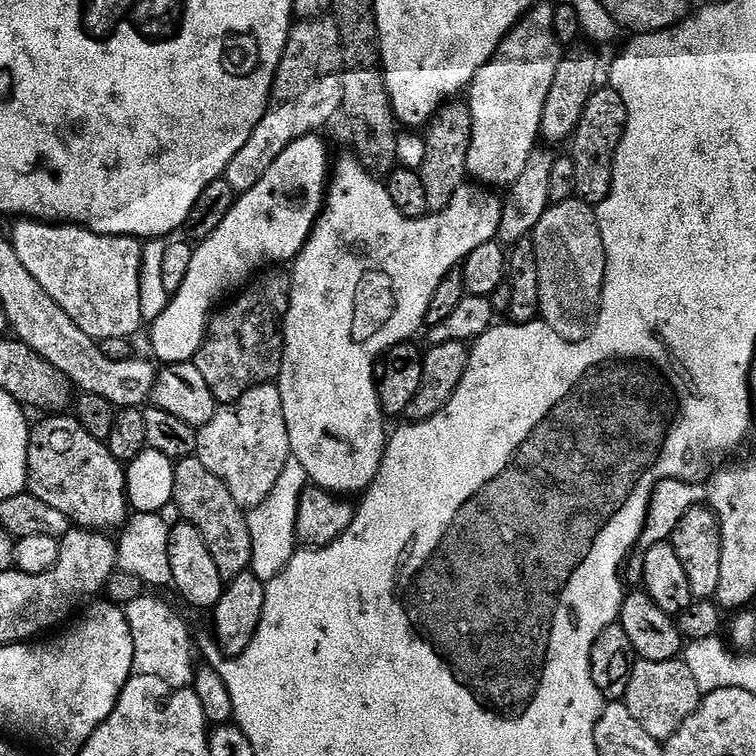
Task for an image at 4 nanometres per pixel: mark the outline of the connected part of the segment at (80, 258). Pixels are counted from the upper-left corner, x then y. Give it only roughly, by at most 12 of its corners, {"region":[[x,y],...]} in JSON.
{"region":[[15,221],[38,286],[91,340],[145,323],[141,241]]}

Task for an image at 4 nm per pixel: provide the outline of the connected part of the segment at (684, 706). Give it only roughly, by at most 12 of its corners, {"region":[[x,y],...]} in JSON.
{"region":[[637,659],[622,697],[667,742],[694,714],[698,682],[679,659]]}

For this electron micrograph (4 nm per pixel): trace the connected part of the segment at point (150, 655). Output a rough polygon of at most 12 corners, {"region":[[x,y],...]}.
{"region":[[151,594],[124,609],[133,673],[191,687],[185,620]]}

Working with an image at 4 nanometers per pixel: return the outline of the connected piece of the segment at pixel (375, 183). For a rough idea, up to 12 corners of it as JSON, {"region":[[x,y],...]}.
{"region":[[355,155],[290,268],[292,455],[352,498],[389,433],[378,361],[500,235],[466,182],[409,220]]}

